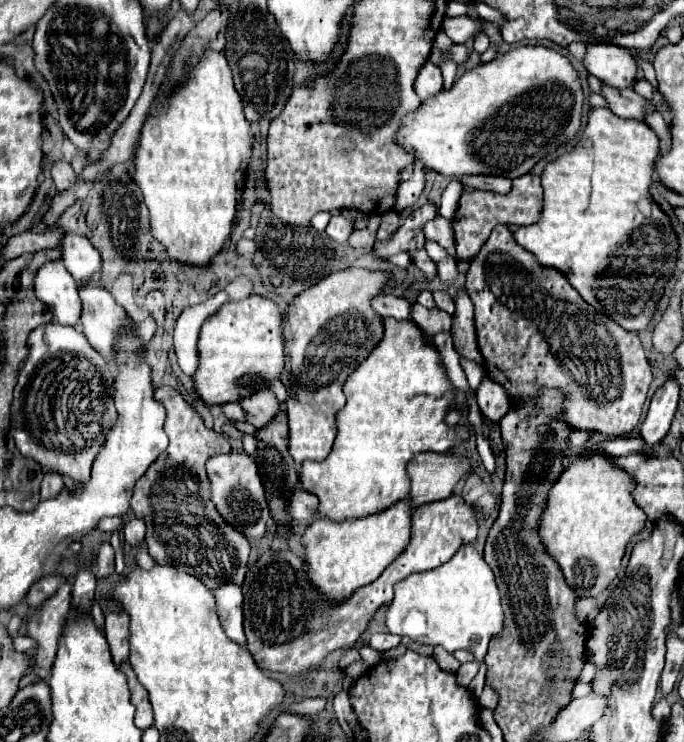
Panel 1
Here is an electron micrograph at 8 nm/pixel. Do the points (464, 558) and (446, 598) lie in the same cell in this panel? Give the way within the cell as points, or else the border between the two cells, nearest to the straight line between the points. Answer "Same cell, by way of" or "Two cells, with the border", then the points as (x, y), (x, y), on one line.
Same cell, by way of (459, 578)

